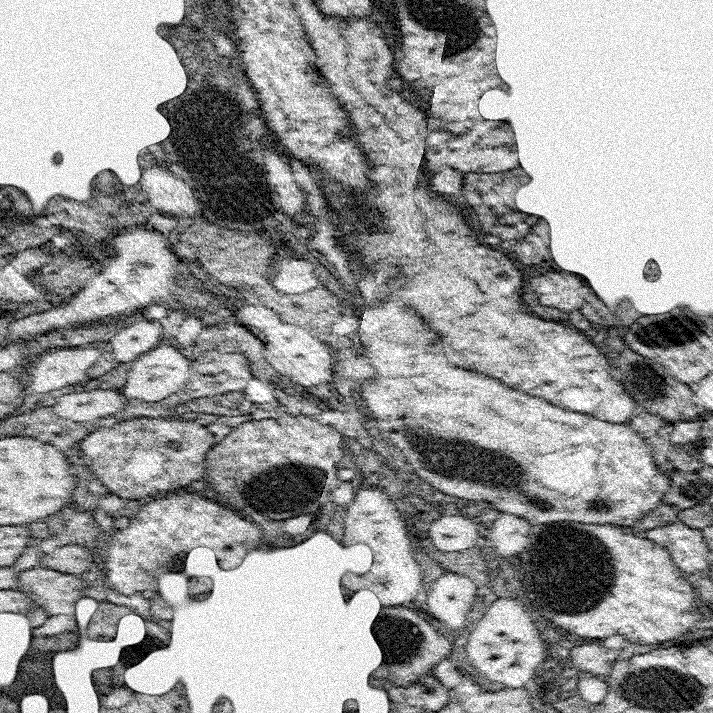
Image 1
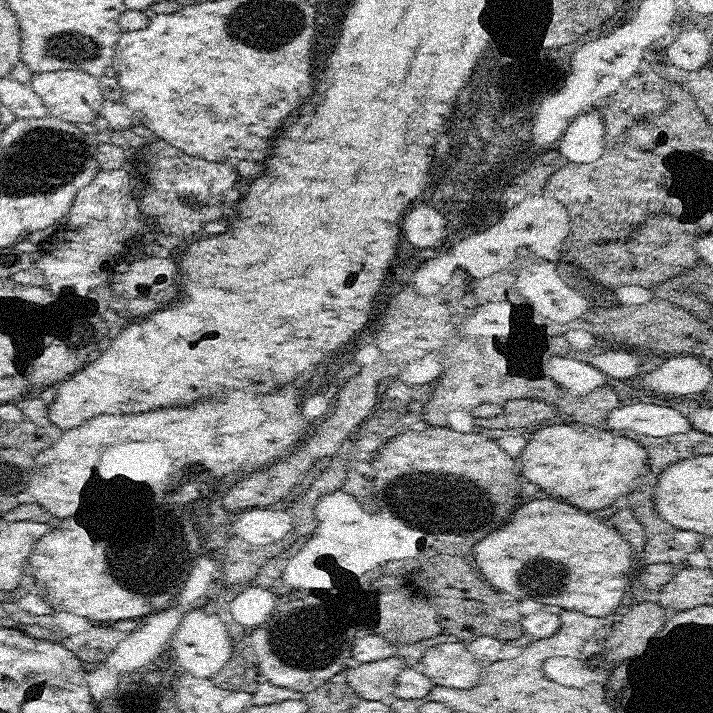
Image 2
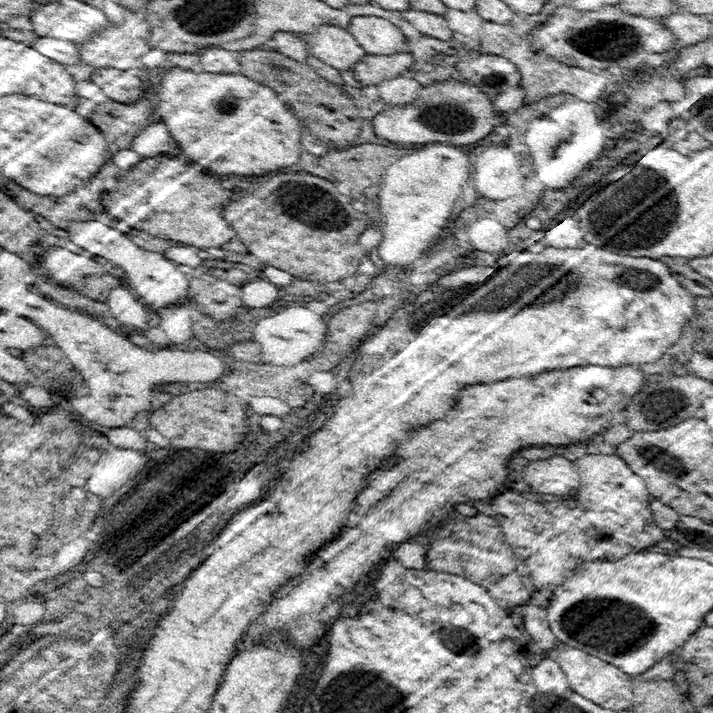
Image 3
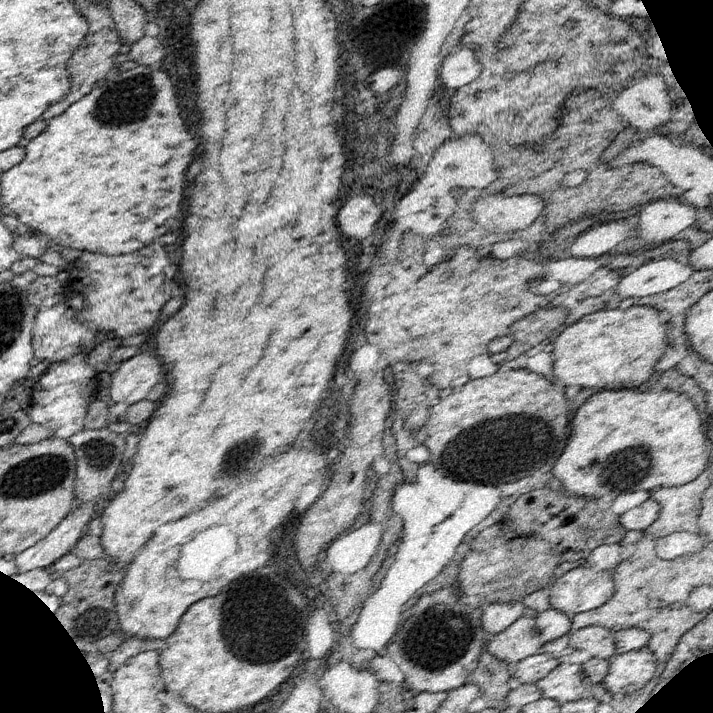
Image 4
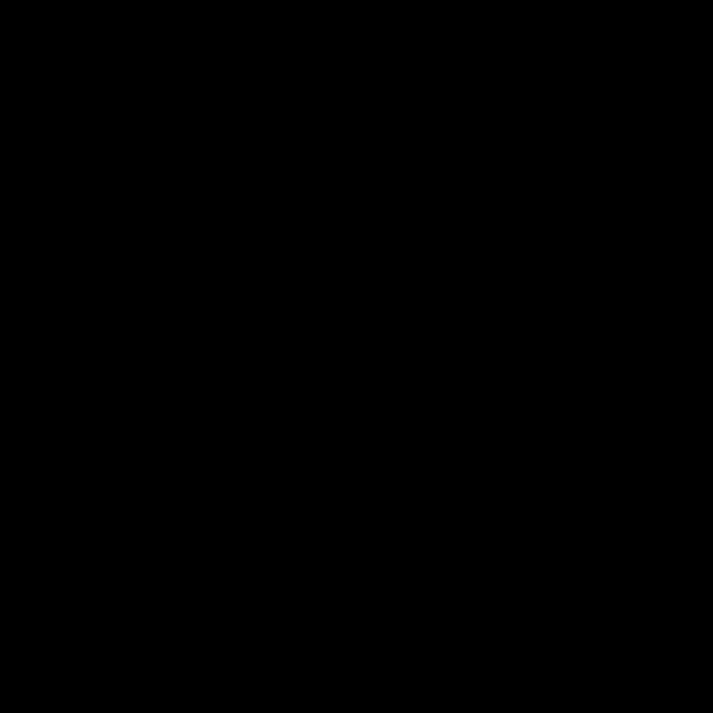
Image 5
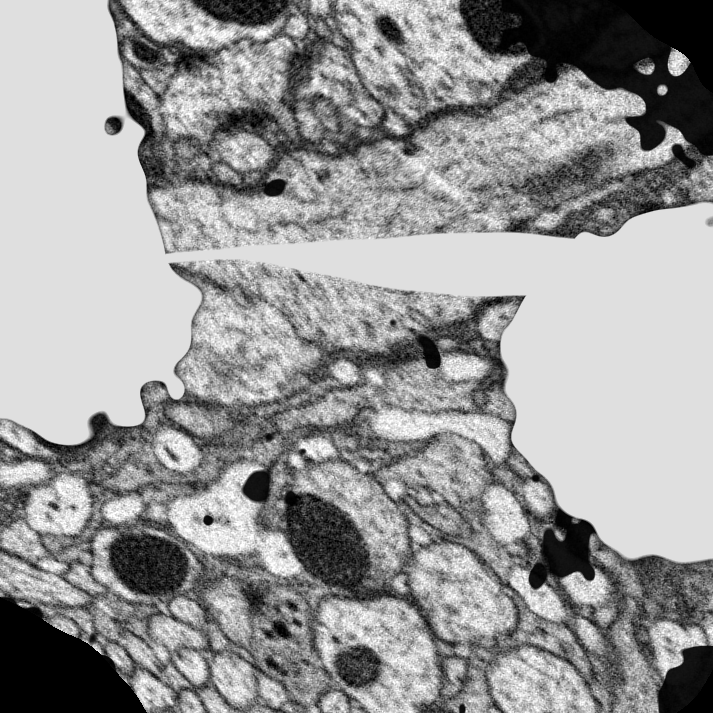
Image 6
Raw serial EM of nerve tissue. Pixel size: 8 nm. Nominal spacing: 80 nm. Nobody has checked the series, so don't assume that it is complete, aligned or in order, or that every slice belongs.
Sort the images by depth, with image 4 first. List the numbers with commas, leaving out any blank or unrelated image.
4, 2, 6, 1, 3

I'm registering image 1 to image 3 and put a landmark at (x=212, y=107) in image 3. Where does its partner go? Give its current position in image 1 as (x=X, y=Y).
(x=167, y=560)

